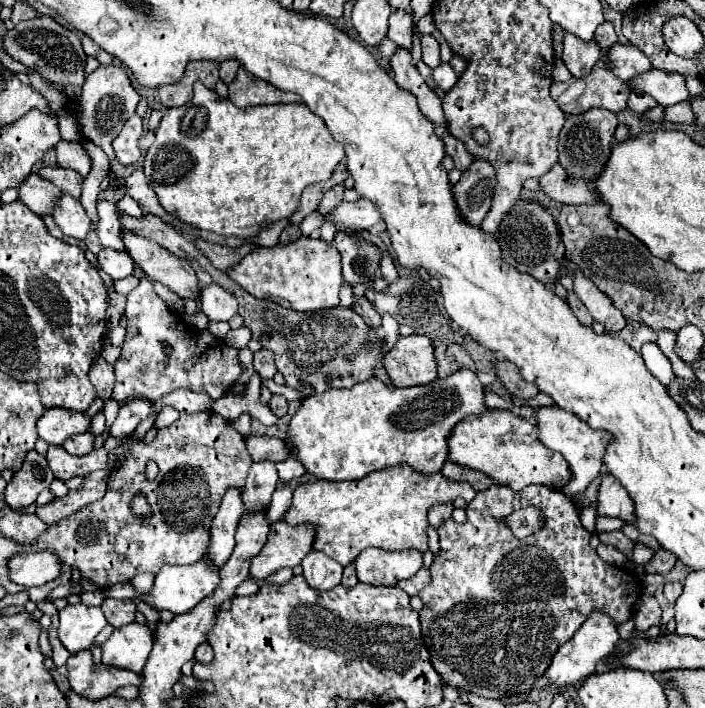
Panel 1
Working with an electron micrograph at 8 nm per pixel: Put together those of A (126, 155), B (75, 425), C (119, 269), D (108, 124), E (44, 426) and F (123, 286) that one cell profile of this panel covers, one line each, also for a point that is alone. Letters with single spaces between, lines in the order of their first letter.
A
B E
C
D
F

